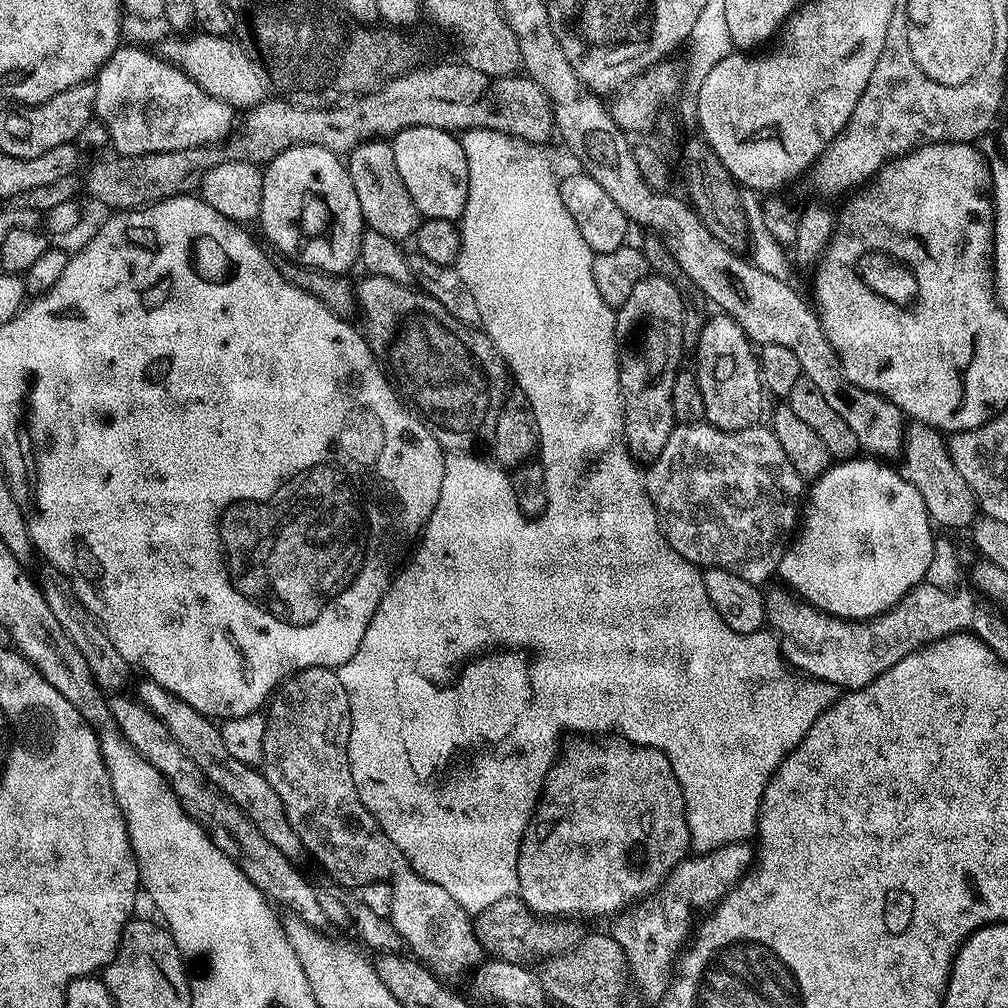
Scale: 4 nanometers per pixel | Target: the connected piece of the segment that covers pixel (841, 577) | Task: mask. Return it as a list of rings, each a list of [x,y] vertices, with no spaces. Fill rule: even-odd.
[[[853,458],[833,463],[828,471],[811,485],[812,513],[808,517],[806,517],[807,515],[803,517],[802,523],[798,528],[798,535],[784,549],[784,556],[780,560],[780,567],[778,569],[779,579],[784,579],[789,584],[785,585],[799,599],[805,600],[806,603],[812,605],[813,608],[817,608],[820,612],[827,612],[829,616],[839,616],[841,620],[871,620],[872,617],[880,616],[888,611],[889,608],[893,608],[911,588],[916,587],[917,584],[925,583],[928,571],[930,570],[930,558],[934,554],[934,546],[936,545],[934,525],[928,519],[928,511],[922,502],[922,494],[918,491],[915,484],[909,482],[899,471],[896,473],[894,469],[887,468],[884,465],[887,463],[881,462],[879,459],[860,459]]]

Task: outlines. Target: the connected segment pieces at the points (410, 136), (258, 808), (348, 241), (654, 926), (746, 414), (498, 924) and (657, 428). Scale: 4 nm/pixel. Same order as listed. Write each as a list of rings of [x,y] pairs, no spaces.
[[[430,126],[407,128],[391,137],[394,166],[414,198],[414,206],[426,220],[459,221],[468,201],[468,163],[459,139],[451,132]]]
[[[144,678],[141,681],[136,688],[137,693],[135,692],[140,703],[149,708],[155,716],[159,716],[160,721],[168,727],[170,734],[178,742],[178,746],[182,746],[185,754],[199,766],[201,772],[208,777],[213,785],[221,786],[220,784],[225,783],[223,791],[227,793],[233,804],[240,805],[249,817],[256,821],[266,842],[278,846],[278,850],[282,850],[284,856],[296,858],[296,855],[302,852],[300,839],[290,826],[282,802],[270,786],[270,782],[264,779],[259,771],[248,772],[245,776],[232,776],[228,780],[228,772],[240,772],[246,767],[246,764],[245,761],[234,758],[230,754],[230,750],[226,750],[219,727],[209,717],[194,710],[194,706],[182,702],[174,694],[170,694],[162,686],[158,686],[153,680]]]
[[[296,144],[290,150],[269,160],[262,175],[262,206],[258,227],[264,236],[280,251],[281,257],[295,260],[306,268],[317,268],[325,274],[344,274],[351,264],[360,258],[360,243],[366,231],[362,218],[362,206],[358,206],[358,194],[354,194],[354,182],[350,182],[347,163],[337,153],[322,146]]]
[[[748,842],[728,844],[704,855],[695,855],[694,860],[681,860],[664,877],[663,883],[655,891],[624,908],[612,920],[617,919],[612,924],[610,935],[624,952],[627,971],[632,976],[636,975],[638,983],[644,984],[644,992],[649,996],[649,1001],[662,999],[668,989],[674,963],[682,950],[682,945],[689,939],[690,929],[693,927],[692,904],[696,908],[707,909],[734,887],[745,872],[753,867],[754,848],[750,845]]]
[[[709,315],[694,349],[694,371],[702,390],[704,420],[724,432],[755,428],[761,423],[766,393],[760,383],[760,362],[754,345],[732,316]]]
[[[516,894],[494,902],[494,906],[475,913],[474,916],[476,937],[489,957],[525,966],[531,965],[531,960],[540,962],[545,958],[560,958],[571,952],[586,934],[586,928],[579,922],[581,921],[576,918],[543,920]]]
[[[649,274],[638,282],[638,286],[634,286],[630,298],[626,298],[626,302],[616,312],[616,347],[619,349],[620,358],[620,392],[624,396],[624,440],[628,443],[628,452],[632,459],[637,462],[651,462],[658,458],[658,454],[662,454],[662,446],[666,446],[666,438],[670,438],[676,419],[672,413],[672,395],[674,394],[674,382],[676,381],[676,373],[681,371],[682,364],[680,359],[686,355],[684,346],[684,335],[682,334],[682,322],[685,314],[684,300],[678,294],[676,287],[666,278]]]

